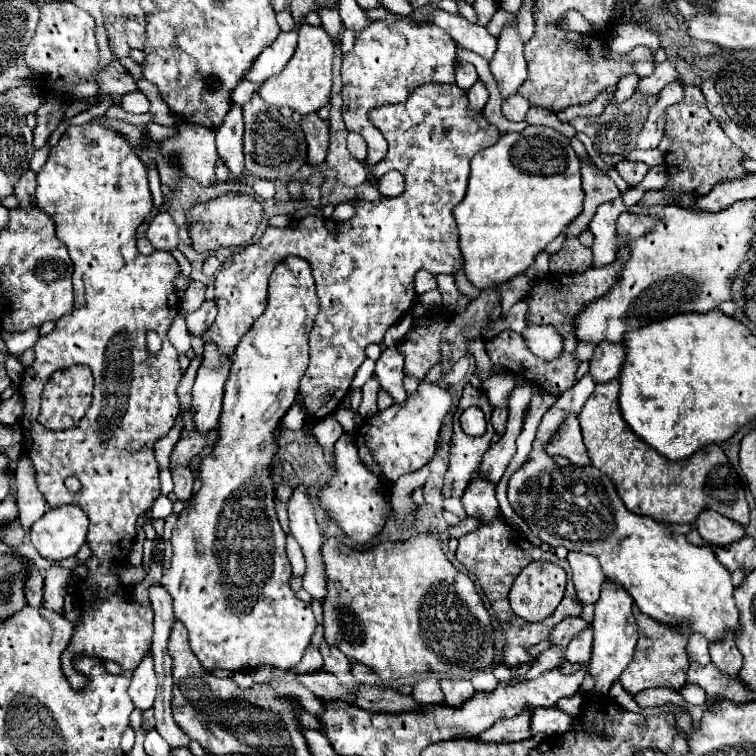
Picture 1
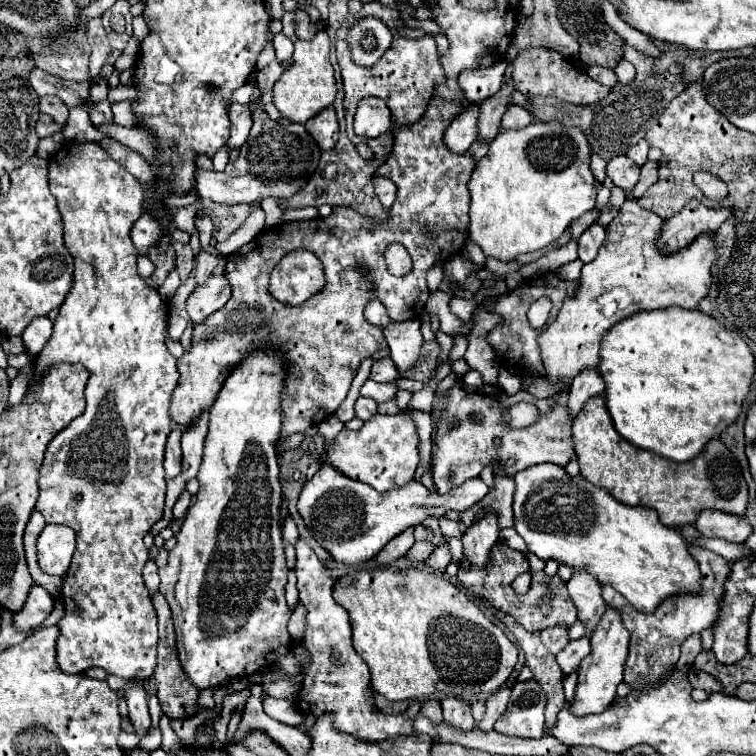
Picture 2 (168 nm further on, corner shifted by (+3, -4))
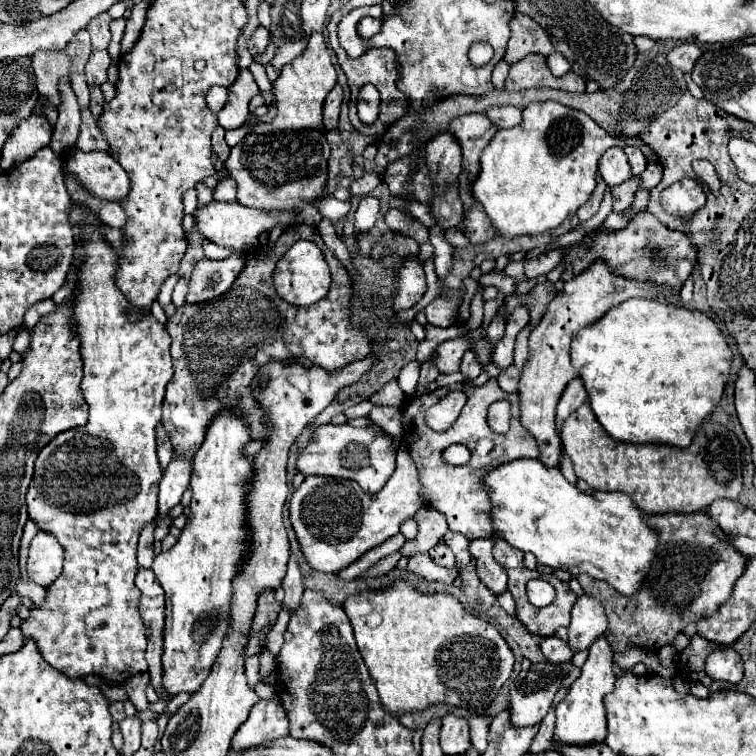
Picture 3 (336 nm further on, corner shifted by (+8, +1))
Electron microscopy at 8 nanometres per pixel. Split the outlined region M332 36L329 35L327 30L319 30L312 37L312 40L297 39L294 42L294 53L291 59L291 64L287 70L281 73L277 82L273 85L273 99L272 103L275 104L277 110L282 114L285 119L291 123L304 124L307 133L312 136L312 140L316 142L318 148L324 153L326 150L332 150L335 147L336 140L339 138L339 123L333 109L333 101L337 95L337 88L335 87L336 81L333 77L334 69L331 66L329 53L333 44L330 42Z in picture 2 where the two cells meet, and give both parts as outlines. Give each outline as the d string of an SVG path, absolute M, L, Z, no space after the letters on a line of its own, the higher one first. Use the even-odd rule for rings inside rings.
M322 29L317 31L312 40L297 39L294 42L294 53L290 62L291 64L289 64L287 70L281 73L279 80L273 85L272 103L275 104L282 116L291 123L306 124L307 120L319 115L319 112L323 111L324 108L332 106L333 101L335 101L337 95L336 81L333 77L334 69L329 60L329 53L333 46L330 42L331 38L332 36L329 35L328 31Z
M333 106L324 108L319 115L307 120L304 128L312 136L312 140L316 142L322 153L334 149L336 140L340 136L339 123Z

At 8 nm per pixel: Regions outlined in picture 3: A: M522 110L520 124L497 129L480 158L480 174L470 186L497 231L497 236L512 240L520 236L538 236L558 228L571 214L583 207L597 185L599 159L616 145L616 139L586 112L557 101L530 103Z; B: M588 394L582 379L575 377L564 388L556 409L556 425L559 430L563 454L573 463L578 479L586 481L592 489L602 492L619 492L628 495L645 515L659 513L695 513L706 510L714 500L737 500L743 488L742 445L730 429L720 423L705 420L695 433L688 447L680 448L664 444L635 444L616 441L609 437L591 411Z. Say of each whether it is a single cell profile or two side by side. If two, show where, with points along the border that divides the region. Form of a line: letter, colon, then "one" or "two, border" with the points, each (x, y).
A: one
B: two, border (586, 402), (563, 421), (560, 430)

